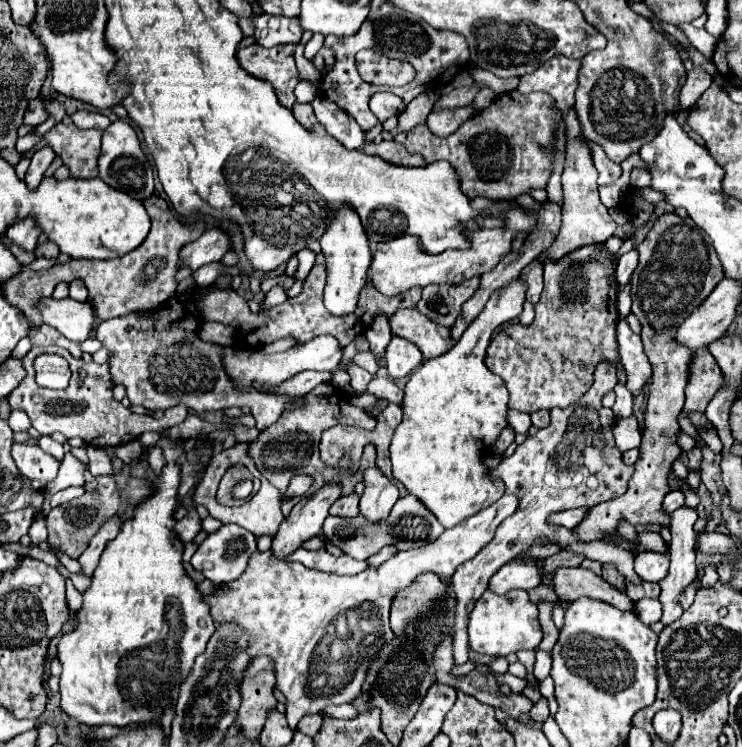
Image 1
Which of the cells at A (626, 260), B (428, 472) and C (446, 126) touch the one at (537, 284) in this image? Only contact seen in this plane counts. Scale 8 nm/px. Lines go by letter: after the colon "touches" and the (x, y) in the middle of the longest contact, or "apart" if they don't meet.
A: apart
B: touches (526, 286)
C: apart

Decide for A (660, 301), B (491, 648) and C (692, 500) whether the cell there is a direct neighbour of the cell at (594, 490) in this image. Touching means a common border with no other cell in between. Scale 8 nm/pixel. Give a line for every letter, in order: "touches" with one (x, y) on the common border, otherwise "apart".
A: touches (618, 495)
B: touches (467, 619)
C: apart

